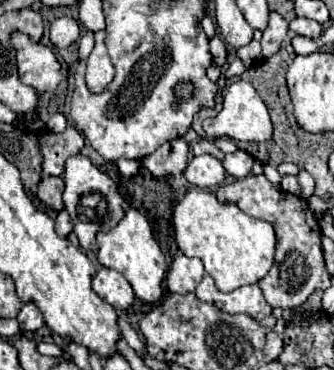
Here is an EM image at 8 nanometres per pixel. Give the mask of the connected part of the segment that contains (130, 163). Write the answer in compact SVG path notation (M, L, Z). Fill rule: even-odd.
M120 158L120 160L116 162L116 166L118 166L118 170L120 170L122 176L134 176L134 174L138 172L140 162L138 162L138 160L128 160L128 158Z

